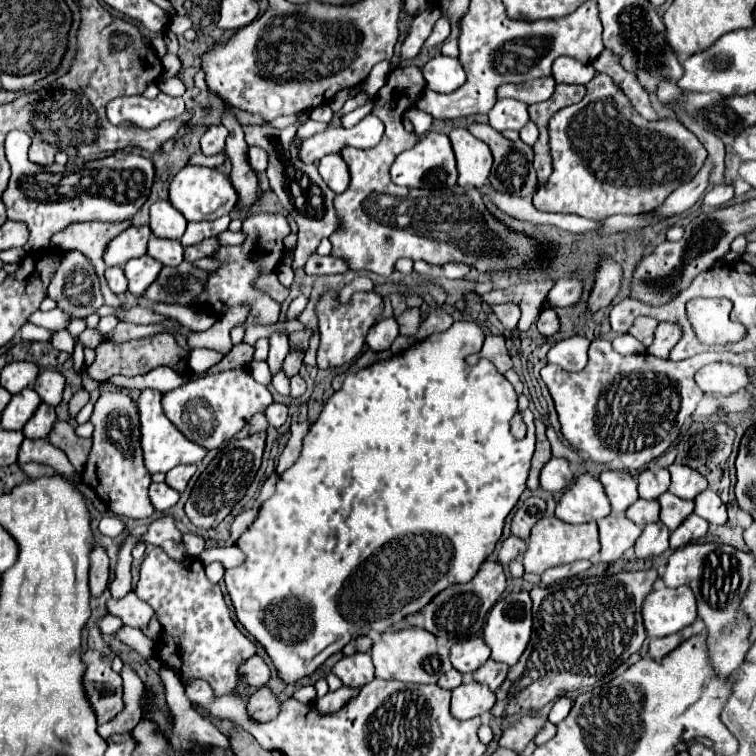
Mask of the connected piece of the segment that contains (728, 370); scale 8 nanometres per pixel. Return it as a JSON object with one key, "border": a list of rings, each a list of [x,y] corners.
{"border":[[[710,363],[696,373],[696,383],[704,393],[728,397],[750,385],[748,369],[730,363]]]}

